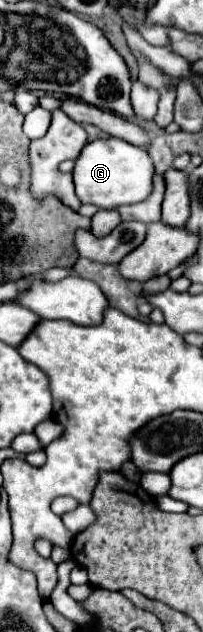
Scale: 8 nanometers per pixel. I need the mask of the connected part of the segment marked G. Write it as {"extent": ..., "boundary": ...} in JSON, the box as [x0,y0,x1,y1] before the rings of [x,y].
{"extent":[72,138,154,210],"boundary":[[[104,138],[92,140],[84,146],[80,156],[76,158],[72,176],[76,196],[82,204],[94,204],[102,210],[112,210],[124,204],[136,204],[150,194],[154,166],[144,148],[136,148],[118,138]]]}

